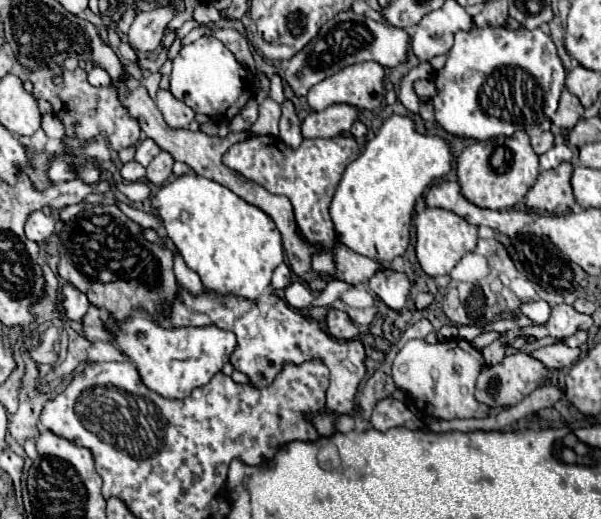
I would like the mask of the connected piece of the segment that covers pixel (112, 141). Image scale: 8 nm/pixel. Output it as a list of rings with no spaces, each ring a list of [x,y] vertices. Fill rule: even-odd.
[[[60,66],[34,70],[30,74],[30,82],[34,84],[34,96],[48,100],[52,110],[54,110],[54,114],[62,120],[64,128],[70,130],[70,134],[66,134],[66,136],[88,142],[88,140],[96,140],[100,134],[104,134],[104,138],[108,140],[108,144],[114,150],[122,150],[122,148],[138,144],[138,140],[140,140],[140,126],[128,114],[128,110],[122,104],[122,98],[120,98],[120,92],[118,92],[116,86],[94,88],[94,86],[88,84],[86,72],[82,68],[64,72]],[[54,74],[62,74],[64,82],[60,86],[52,84],[52,76]]]

